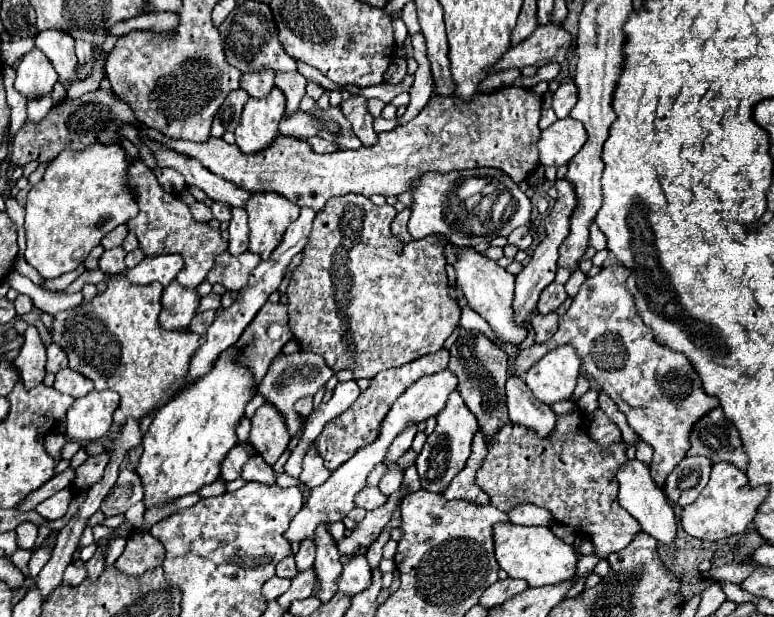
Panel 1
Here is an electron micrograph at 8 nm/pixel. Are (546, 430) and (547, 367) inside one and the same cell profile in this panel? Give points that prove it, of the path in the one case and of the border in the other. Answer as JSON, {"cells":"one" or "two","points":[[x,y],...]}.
{"cells":"two","points":[[522,378],[532,391],[532,394],[541,403],[550,406]]}

